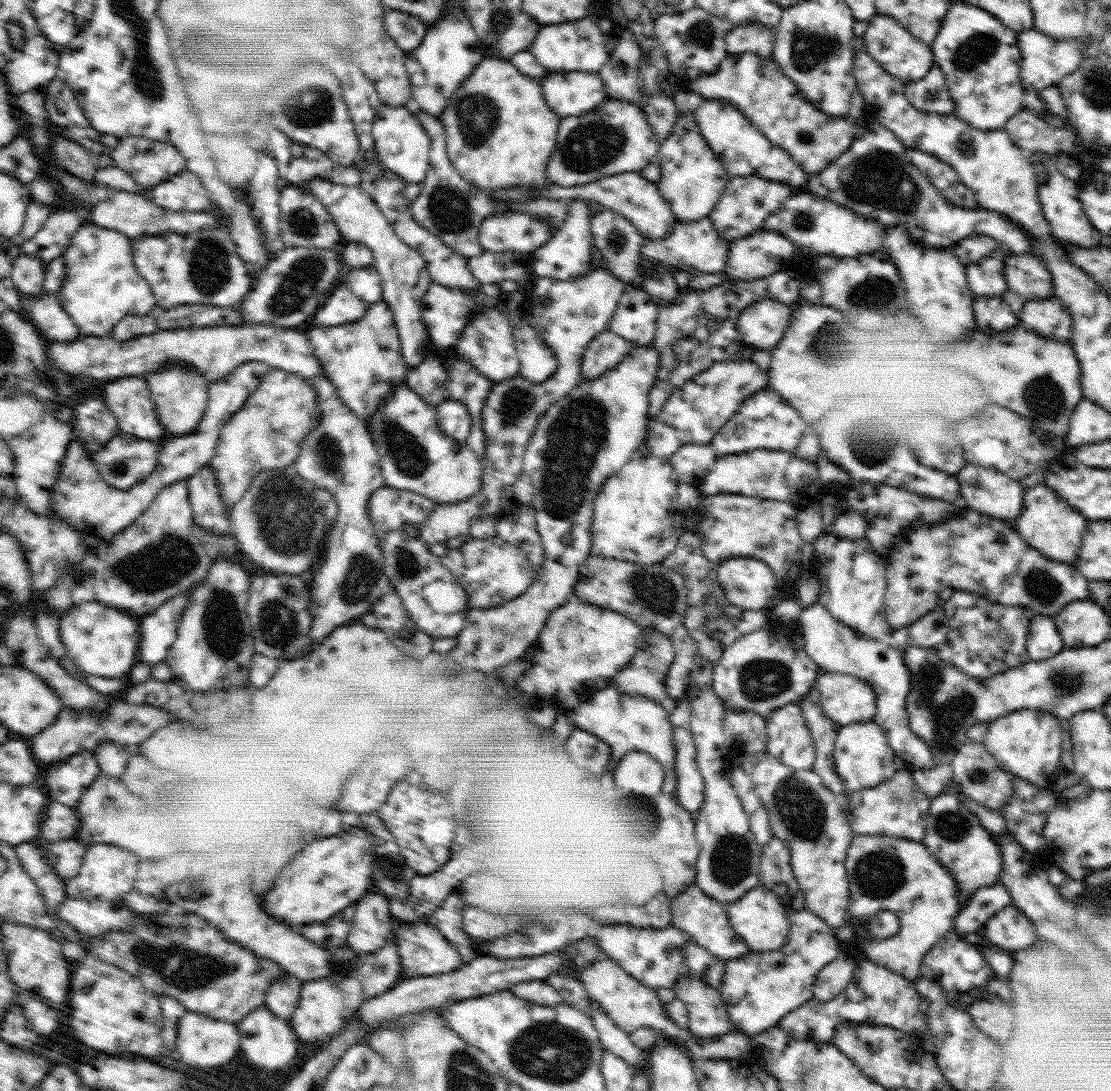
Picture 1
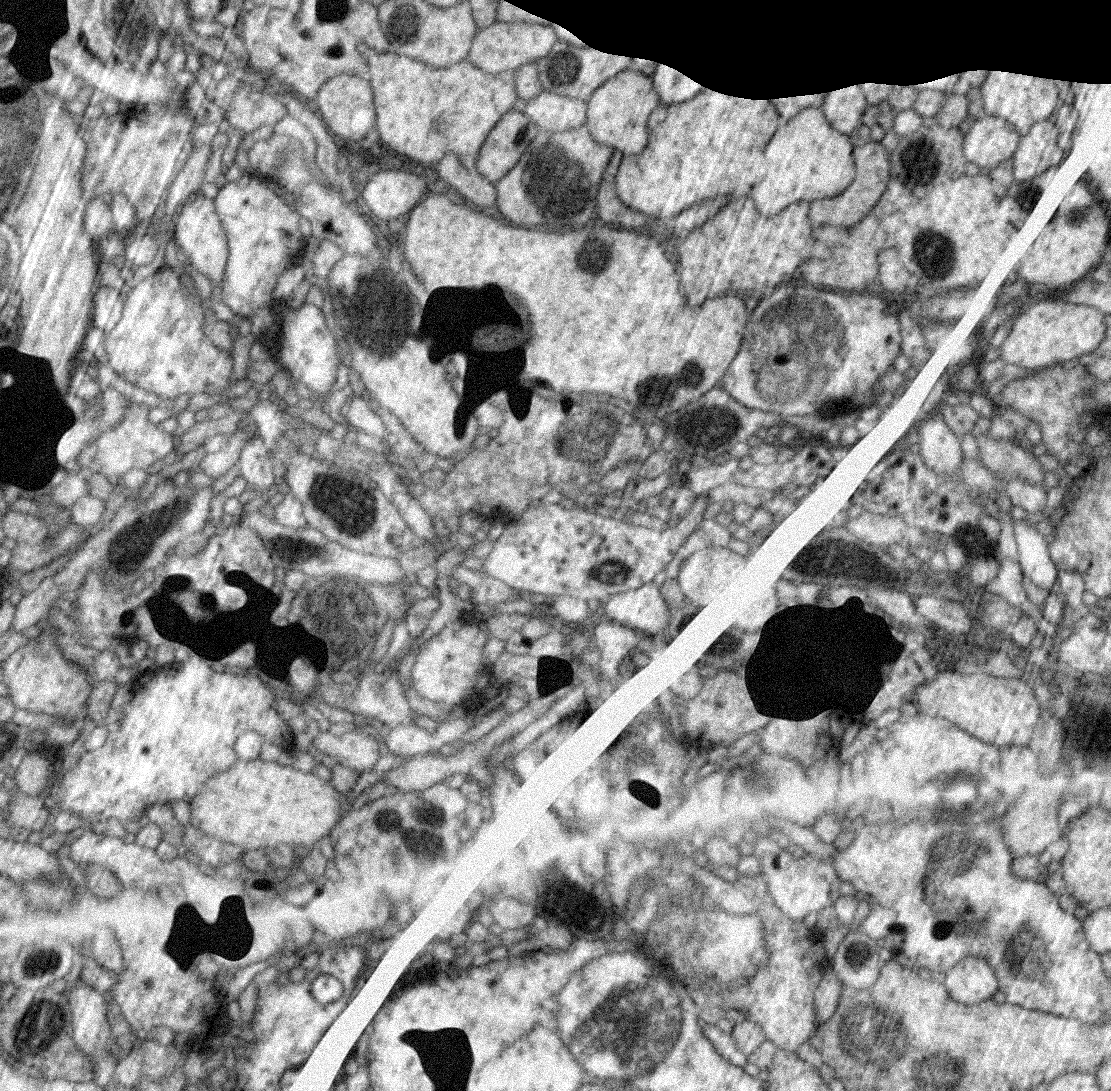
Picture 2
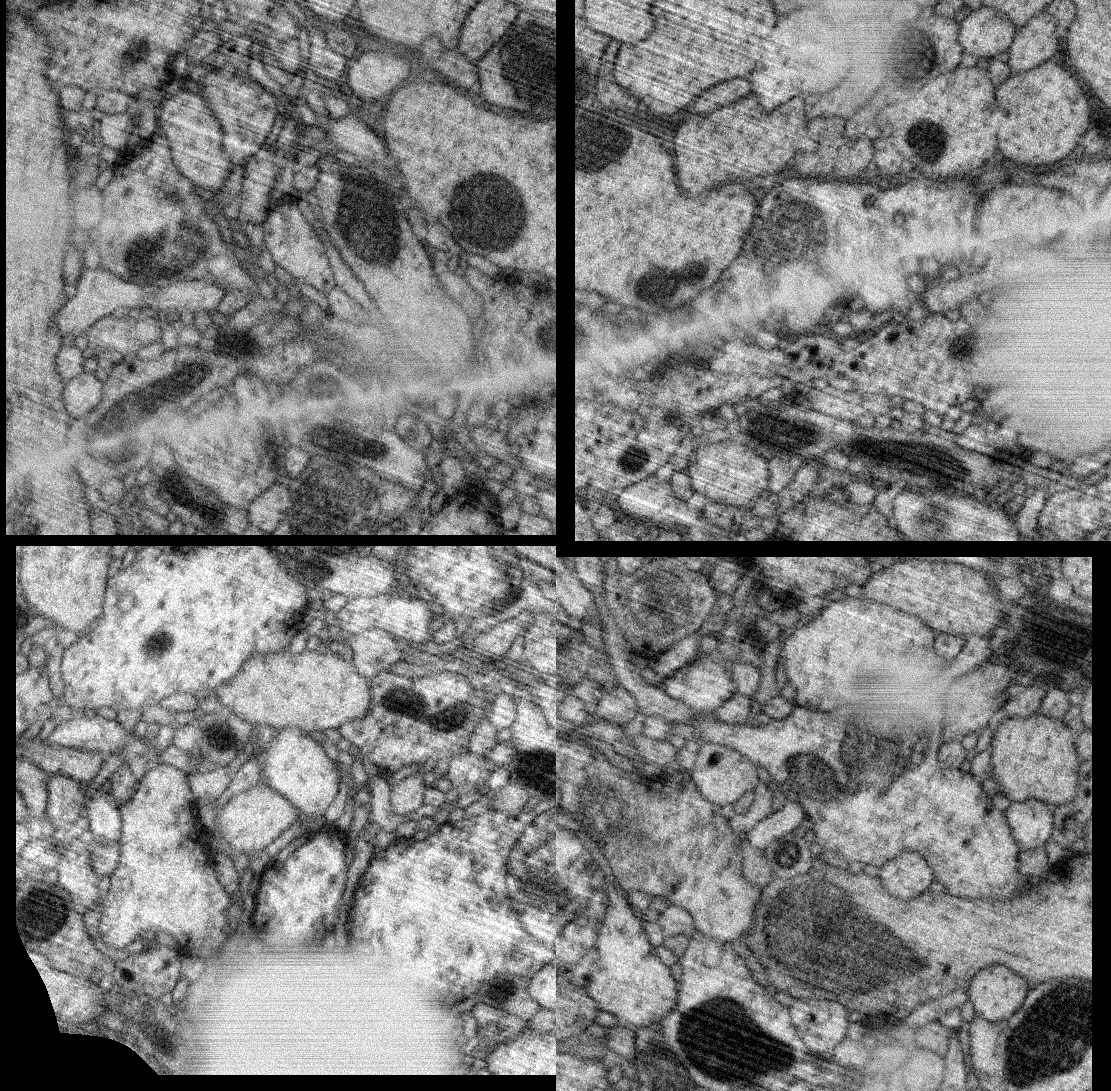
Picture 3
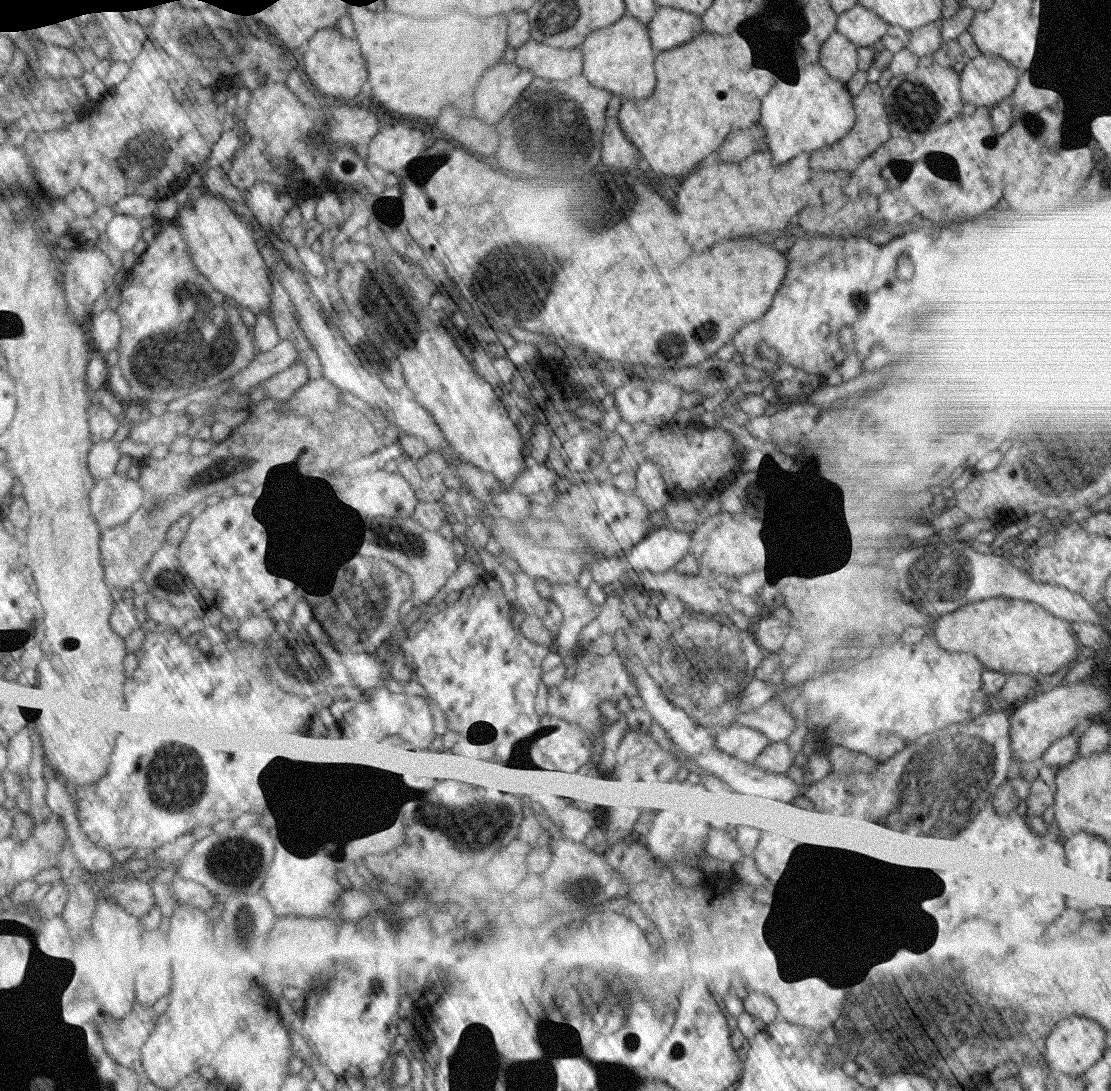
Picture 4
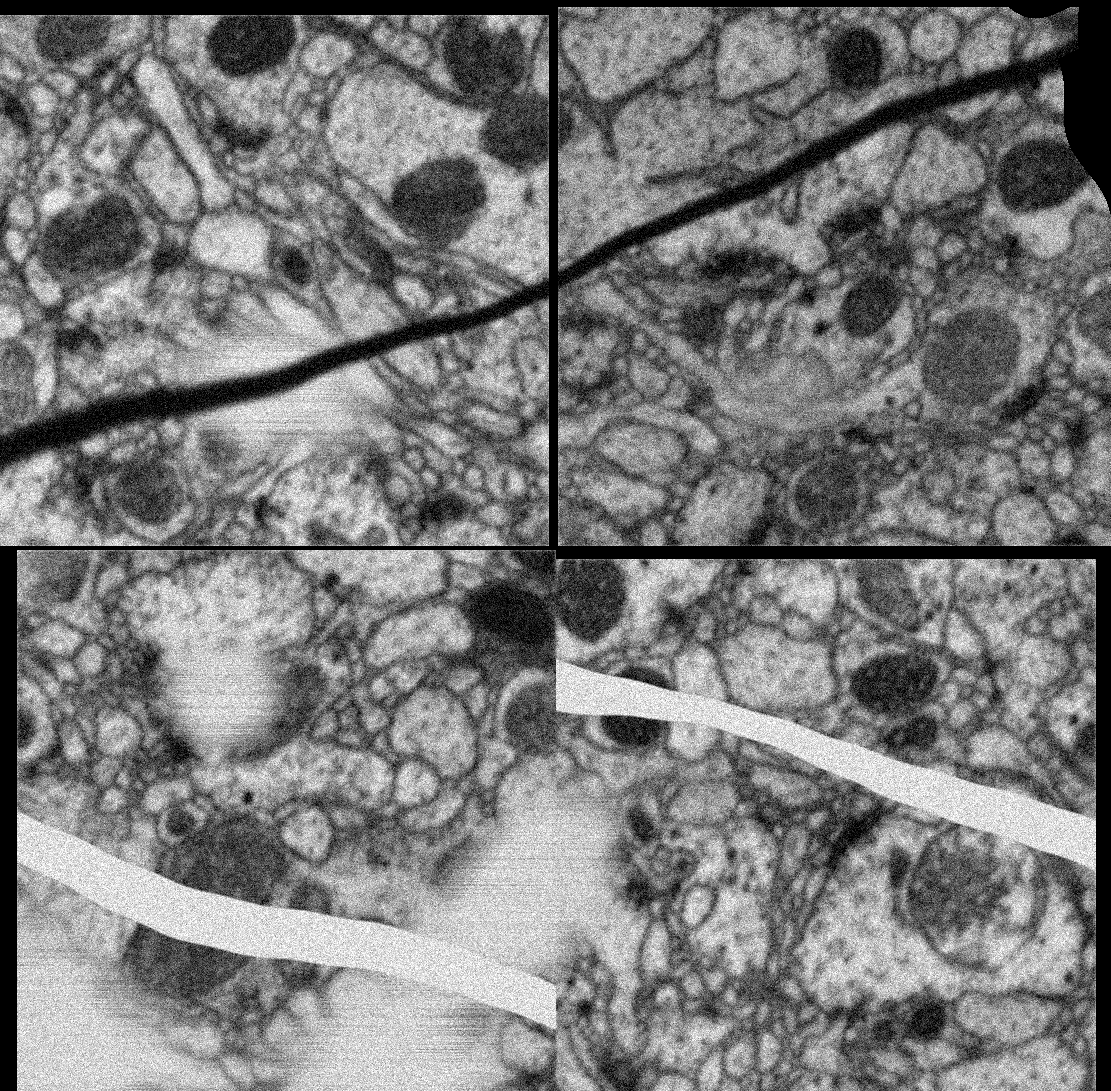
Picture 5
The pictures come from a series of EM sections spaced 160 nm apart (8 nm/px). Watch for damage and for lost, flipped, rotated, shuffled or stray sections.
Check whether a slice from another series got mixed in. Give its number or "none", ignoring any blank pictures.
1

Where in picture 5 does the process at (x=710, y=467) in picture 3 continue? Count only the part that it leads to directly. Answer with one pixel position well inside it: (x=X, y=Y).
(x=634, y=448)

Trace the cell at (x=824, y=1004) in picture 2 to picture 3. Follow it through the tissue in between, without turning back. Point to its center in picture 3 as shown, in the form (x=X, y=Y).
(x=755, y=870)

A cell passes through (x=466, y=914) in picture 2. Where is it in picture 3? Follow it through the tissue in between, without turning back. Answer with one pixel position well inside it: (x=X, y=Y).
(x=407, y=795)

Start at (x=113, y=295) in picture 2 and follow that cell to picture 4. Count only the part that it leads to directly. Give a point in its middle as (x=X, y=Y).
(x=105, y=327)

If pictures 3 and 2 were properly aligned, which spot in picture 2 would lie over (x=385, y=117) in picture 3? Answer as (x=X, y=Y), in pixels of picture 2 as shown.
(x=402, y=232)

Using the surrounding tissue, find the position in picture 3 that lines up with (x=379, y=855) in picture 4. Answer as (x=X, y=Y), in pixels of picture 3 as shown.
(x=360, y=735)

